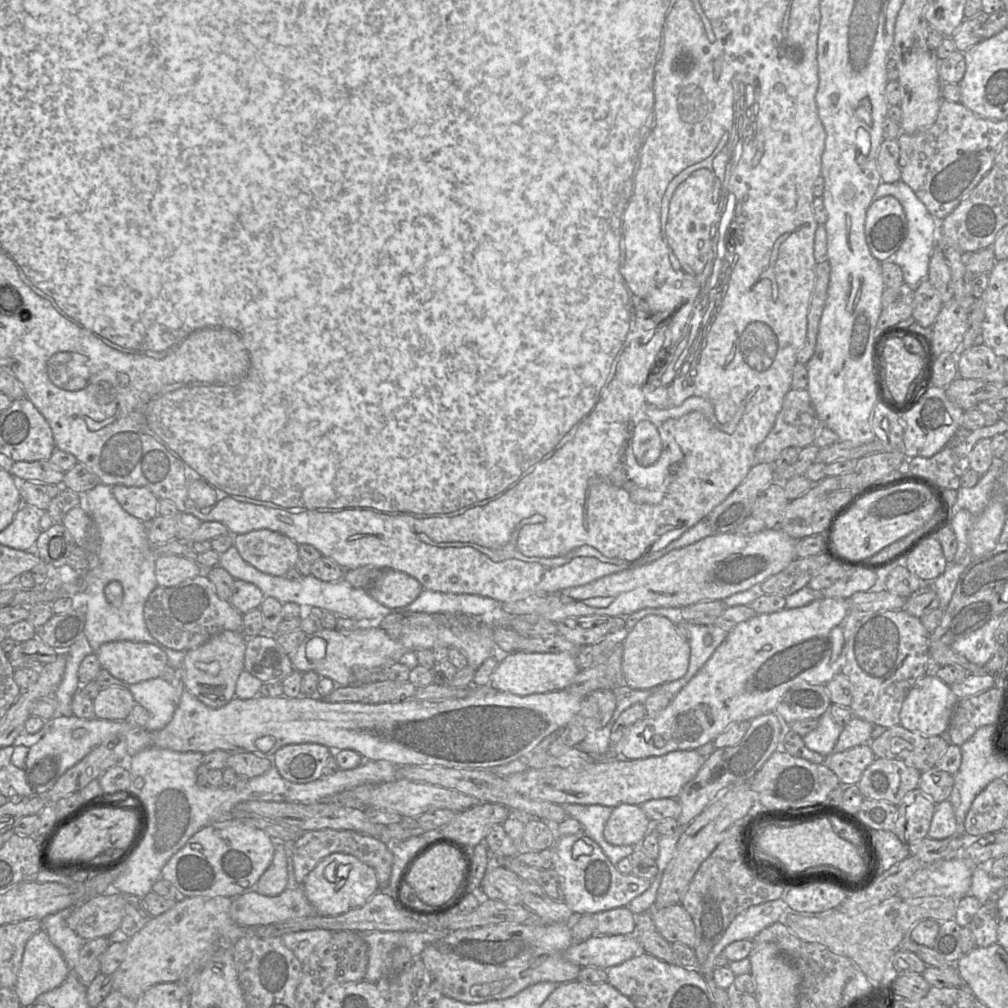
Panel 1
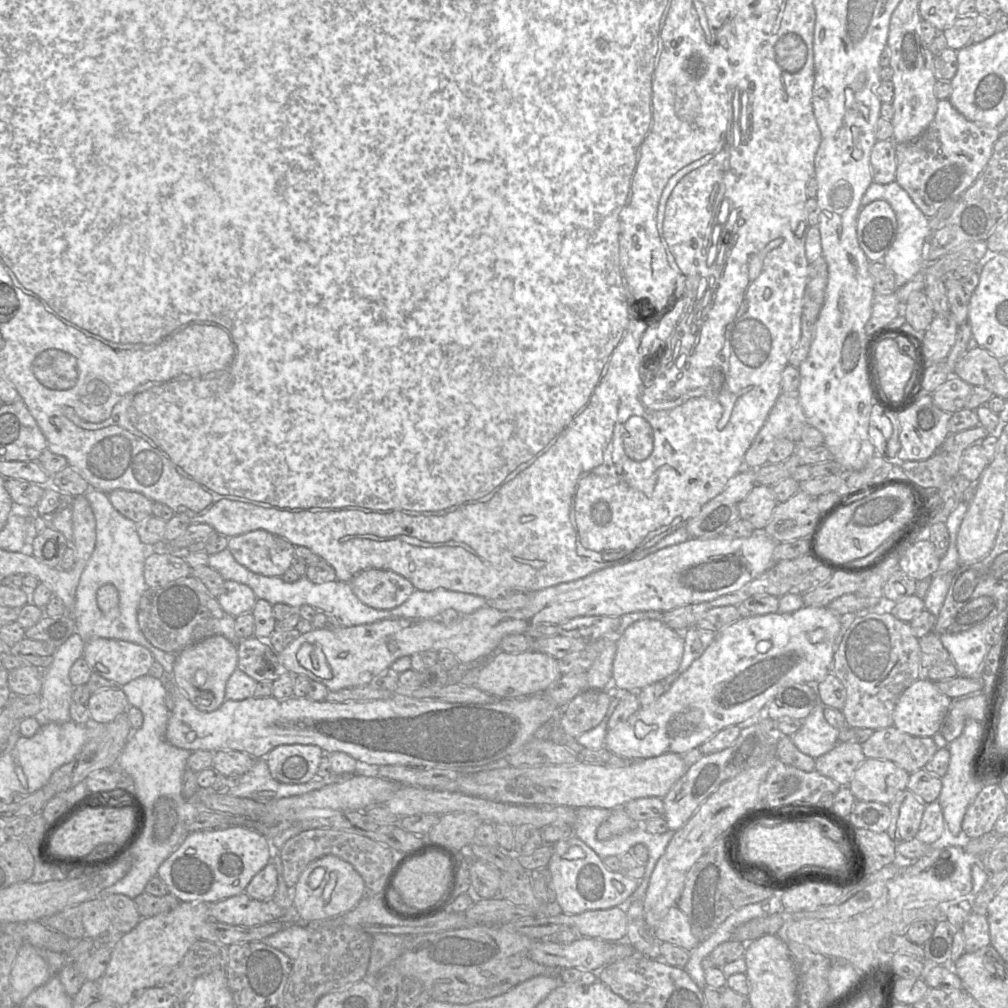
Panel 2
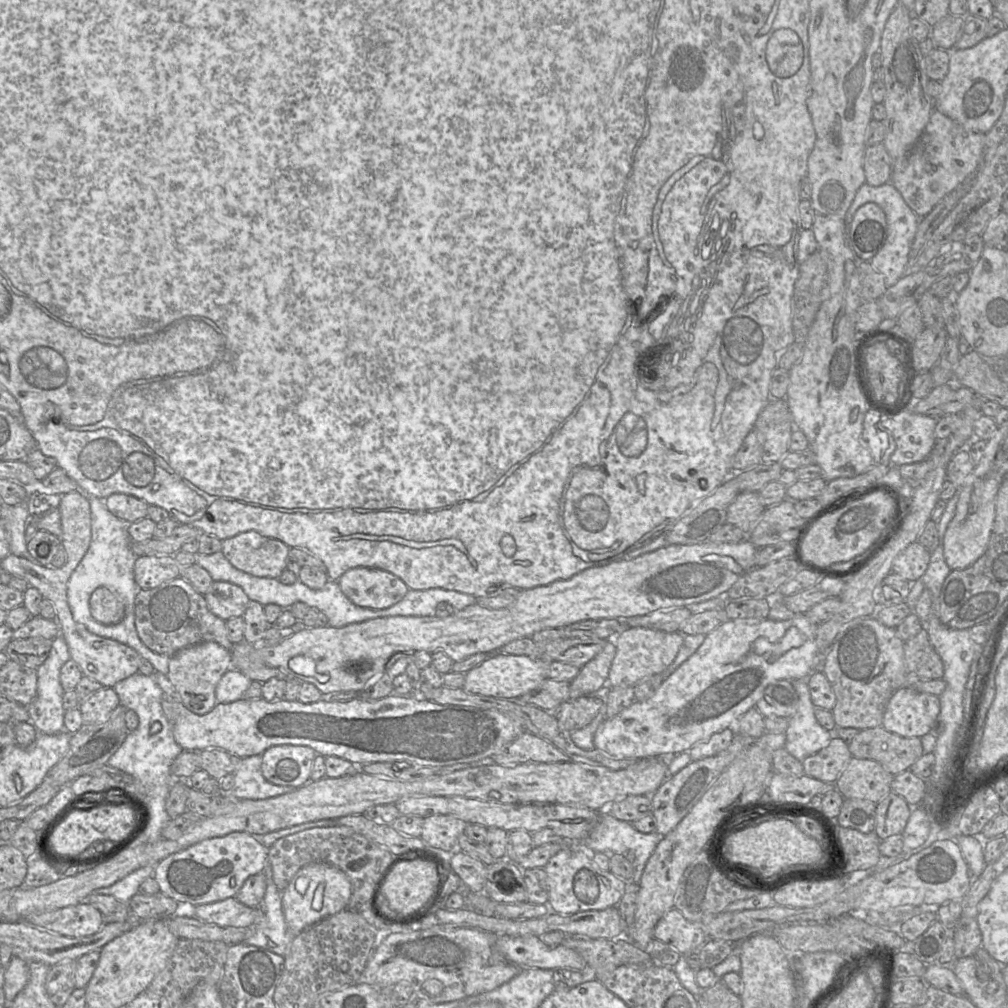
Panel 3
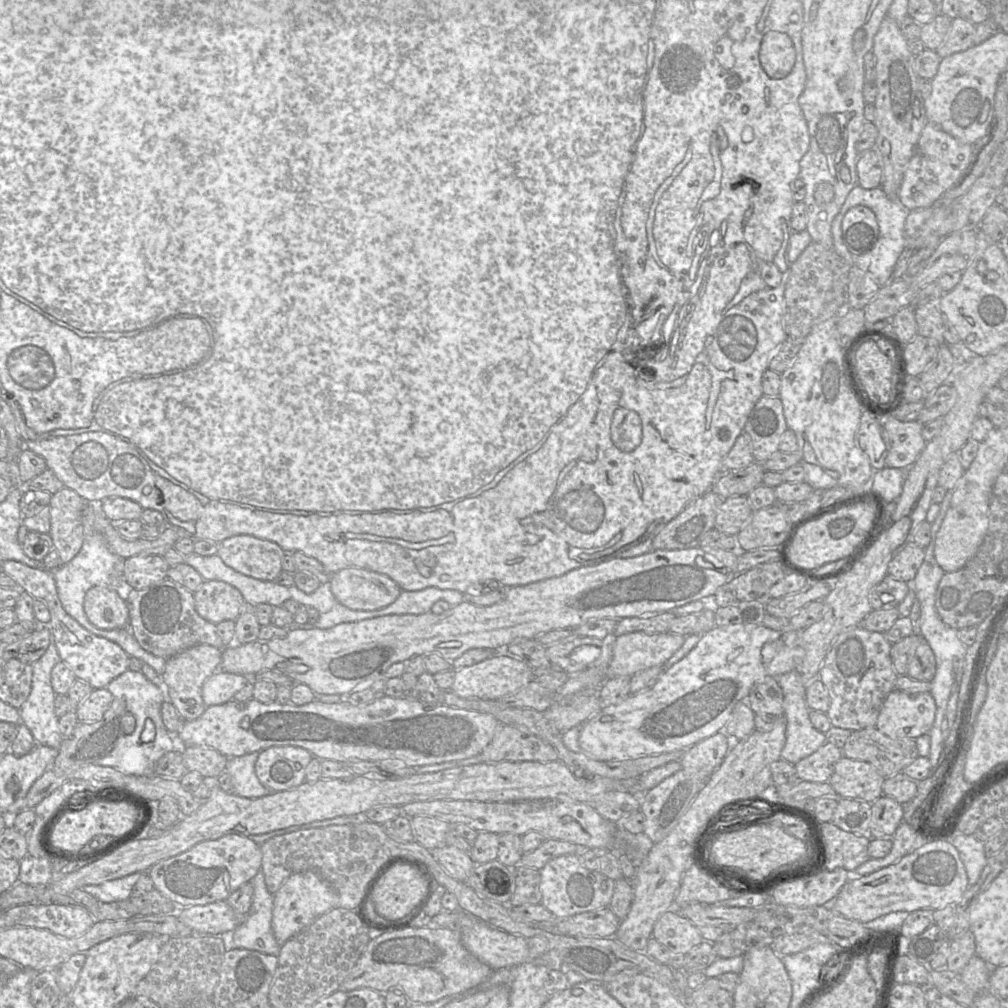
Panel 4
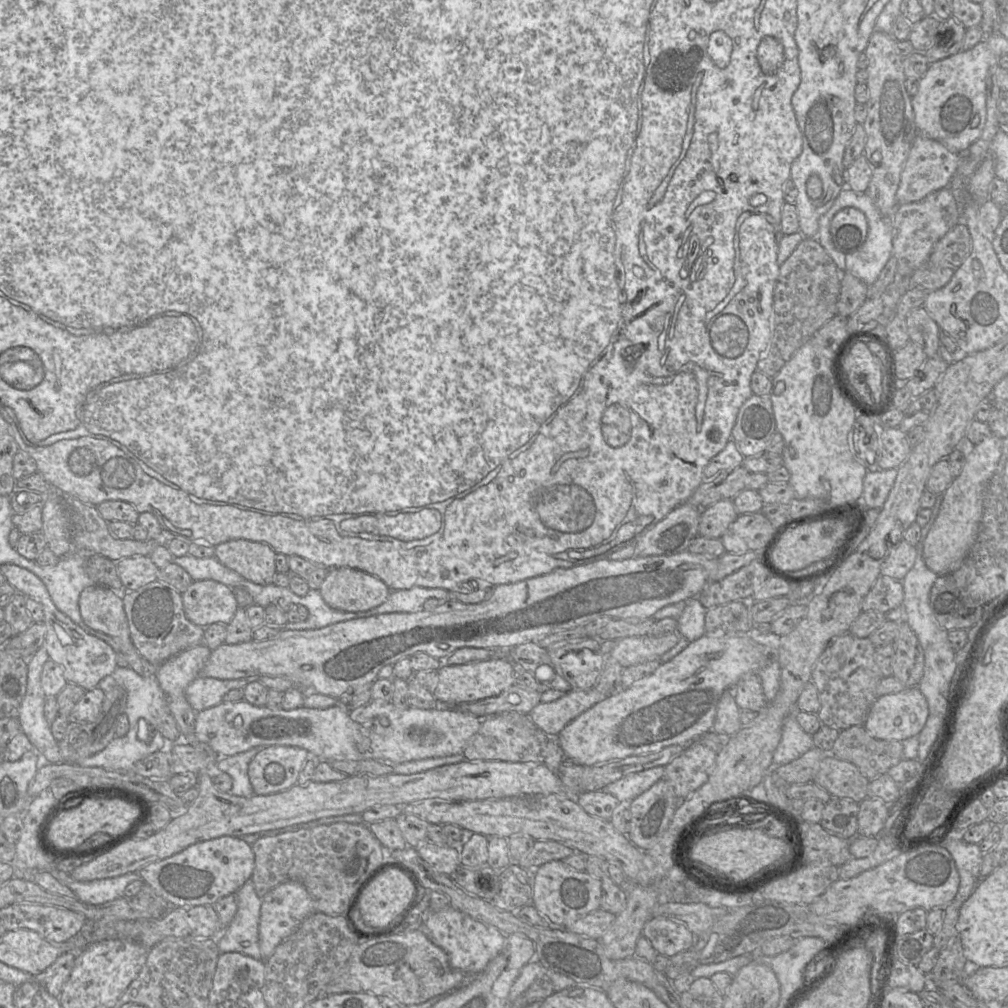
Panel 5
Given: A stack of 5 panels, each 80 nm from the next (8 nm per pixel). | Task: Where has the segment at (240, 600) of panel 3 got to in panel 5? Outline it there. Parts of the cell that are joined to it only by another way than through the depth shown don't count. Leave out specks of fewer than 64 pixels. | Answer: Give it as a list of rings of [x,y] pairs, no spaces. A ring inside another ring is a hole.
[[[211,579],[193,581],[181,595],[186,617],[201,627],[218,622],[228,624],[239,607],[233,589]]]

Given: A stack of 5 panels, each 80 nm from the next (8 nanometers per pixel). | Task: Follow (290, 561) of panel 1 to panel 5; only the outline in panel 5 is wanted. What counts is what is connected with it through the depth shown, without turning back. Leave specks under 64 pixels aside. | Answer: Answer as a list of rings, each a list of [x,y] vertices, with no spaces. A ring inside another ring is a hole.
[[[236,539],[218,544],[214,556],[245,579],[268,585],[273,582],[277,571],[276,554],[276,550],[265,542]]]

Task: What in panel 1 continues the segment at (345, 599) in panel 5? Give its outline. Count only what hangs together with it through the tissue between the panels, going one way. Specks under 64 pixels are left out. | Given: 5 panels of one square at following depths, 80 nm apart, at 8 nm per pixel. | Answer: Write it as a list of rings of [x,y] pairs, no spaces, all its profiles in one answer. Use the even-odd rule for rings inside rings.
[[[395,570],[380,571],[380,575],[369,588],[369,594],[391,610],[405,608],[424,589],[416,578],[406,573]]]

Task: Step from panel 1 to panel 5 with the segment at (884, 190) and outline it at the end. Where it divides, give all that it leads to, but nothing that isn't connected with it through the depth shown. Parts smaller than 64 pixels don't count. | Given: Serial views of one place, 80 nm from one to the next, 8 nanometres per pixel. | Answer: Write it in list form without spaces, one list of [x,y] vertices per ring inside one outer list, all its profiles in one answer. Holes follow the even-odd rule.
[[[849,188],[842,189],[830,209],[824,213],[819,220],[816,239],[826,251],[833,250],[829,236],[830,219],[834,214],[846,207],[854,207],[864,213],[868,222],[868,233],[864,243],[857,251],[845,255],[845,270],[862,280],[865,284],[871,285],[877,280],[883,267],[893,256],[893,233],[890,218],[878,210],[866,192],[854,191]]]

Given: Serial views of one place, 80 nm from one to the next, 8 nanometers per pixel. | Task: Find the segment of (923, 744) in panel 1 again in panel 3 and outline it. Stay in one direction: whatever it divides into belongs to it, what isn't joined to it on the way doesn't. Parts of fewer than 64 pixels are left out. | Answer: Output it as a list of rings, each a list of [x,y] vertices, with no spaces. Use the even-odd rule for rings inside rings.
[[[882,726],[860,730],[848,747],[854,758],[877,761],[894,776],[909,770],[924,754],[919,737],[906,738]]]

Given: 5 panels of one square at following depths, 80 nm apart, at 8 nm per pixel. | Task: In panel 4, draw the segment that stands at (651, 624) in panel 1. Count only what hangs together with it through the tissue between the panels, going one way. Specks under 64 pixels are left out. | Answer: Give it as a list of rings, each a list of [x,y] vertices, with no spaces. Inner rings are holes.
[[[631,632],[612,641],[612,659],[607,678],[629,676],[666,662],[684,643],[684,635]]]

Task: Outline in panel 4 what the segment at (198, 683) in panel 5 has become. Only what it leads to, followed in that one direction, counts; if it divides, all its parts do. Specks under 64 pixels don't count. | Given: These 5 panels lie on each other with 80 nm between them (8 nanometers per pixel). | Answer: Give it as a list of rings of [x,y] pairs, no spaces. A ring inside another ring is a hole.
[[[217,670],[206,679],[202,686],[202,699],[206,707],[224,704],[255,677],[232,674]]]

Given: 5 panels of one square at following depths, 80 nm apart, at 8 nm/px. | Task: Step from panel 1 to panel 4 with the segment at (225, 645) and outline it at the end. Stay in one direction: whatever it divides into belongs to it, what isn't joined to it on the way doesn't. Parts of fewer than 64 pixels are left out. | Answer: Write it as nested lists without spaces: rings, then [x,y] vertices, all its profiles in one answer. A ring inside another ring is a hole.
[[[198,644],[166,659],[161,675],[166,686],[166,697],[174,705],[183,721],[192,721],[200,717],[206,705],[202,699],[202,686],[207,678],[220,669],[222,649],[208,644]]]

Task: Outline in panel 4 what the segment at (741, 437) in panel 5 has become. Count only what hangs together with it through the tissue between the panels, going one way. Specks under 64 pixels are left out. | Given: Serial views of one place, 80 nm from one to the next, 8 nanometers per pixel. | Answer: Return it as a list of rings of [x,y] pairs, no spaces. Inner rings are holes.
[[[763,394],[751,410],[743,431],[751,439],[755,462],[762,463],[778,452],[781,436],[787,429],[780,398]]]

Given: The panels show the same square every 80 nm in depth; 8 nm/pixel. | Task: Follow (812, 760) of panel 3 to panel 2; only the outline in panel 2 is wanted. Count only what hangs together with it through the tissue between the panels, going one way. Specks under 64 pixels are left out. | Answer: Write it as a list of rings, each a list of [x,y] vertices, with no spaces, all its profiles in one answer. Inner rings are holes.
[[[838,741],[829,752],[815,759],[815,770],[839,786],[848,786],[854,773],[865,760],[860,743]]]

